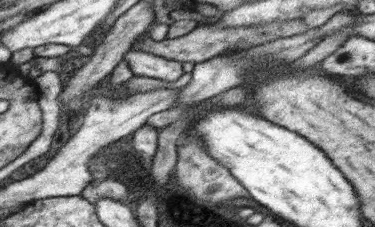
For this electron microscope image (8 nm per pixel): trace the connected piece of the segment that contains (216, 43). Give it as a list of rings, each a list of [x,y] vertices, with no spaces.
[[[295,18],[293,20],[283,20],[281,22],[263,22],[259,26],[229,26],[227,24],[198,24],[189,33],[174,38],[158,42],[151,39],[147,35],[139,35],[133,44],[139,44],[141,51],[149,52],[159,57],[170,60],[185,62],[192,61],[195,64],[211,59],[215,56],[221,56],[229,47],[235,43],[247,43],[247,45],[258,46],[275,39],[291,37],[305,33],[307,25],[303,18]]]

